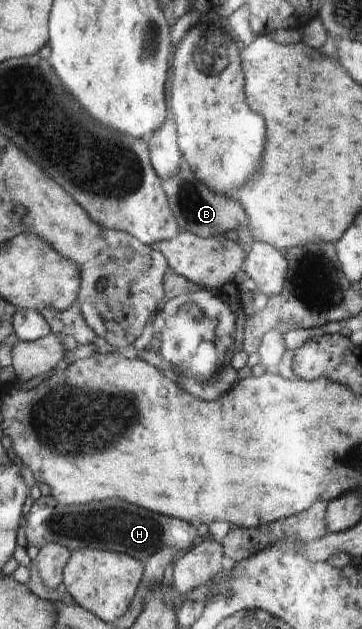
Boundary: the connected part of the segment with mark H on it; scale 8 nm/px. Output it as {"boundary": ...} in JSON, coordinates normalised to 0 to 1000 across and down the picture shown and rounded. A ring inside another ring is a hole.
{"boundary":[[[141,787],[113,789],[80,809],[66,841],[75,870],[113,871],[138,862],[180,868],[193,878],[227,871],[304,874],[384,890],[417,887],[456,870],[497,881],[533,871],[552,859],[528,831],[434,819],[329,793],[174,804],[155,800]]]}

